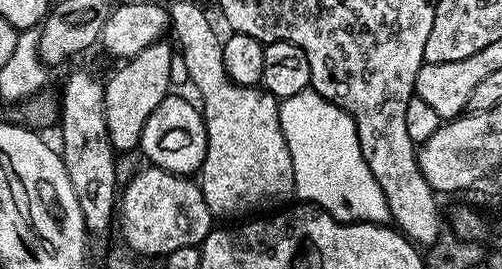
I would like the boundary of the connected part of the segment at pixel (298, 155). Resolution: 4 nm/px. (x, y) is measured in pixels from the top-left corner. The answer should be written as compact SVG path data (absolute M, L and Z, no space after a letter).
M315 93L295 95L283 100L279 106L282 133L289 146L290 157L293 158L295 194L300 195L301 200L316 204L323 211L329 211L342 223L387 224L392 214L386 205L386 197L362 157L356 126L347 113L338 105L326 101L326 97Z

